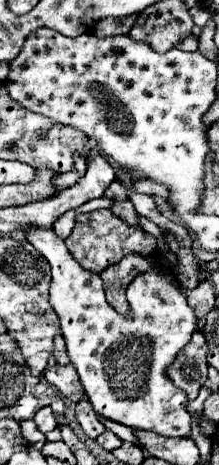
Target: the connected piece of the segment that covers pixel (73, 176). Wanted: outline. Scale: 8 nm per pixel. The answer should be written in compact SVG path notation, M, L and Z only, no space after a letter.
M75 153L75 167L73 167L69 173L57 175L57 177L55 177L55 183L57 183L61 189L67 189L67 187L75 185L75 183L85 175L85 169L87 169L85 157L81 157L79 153Z

